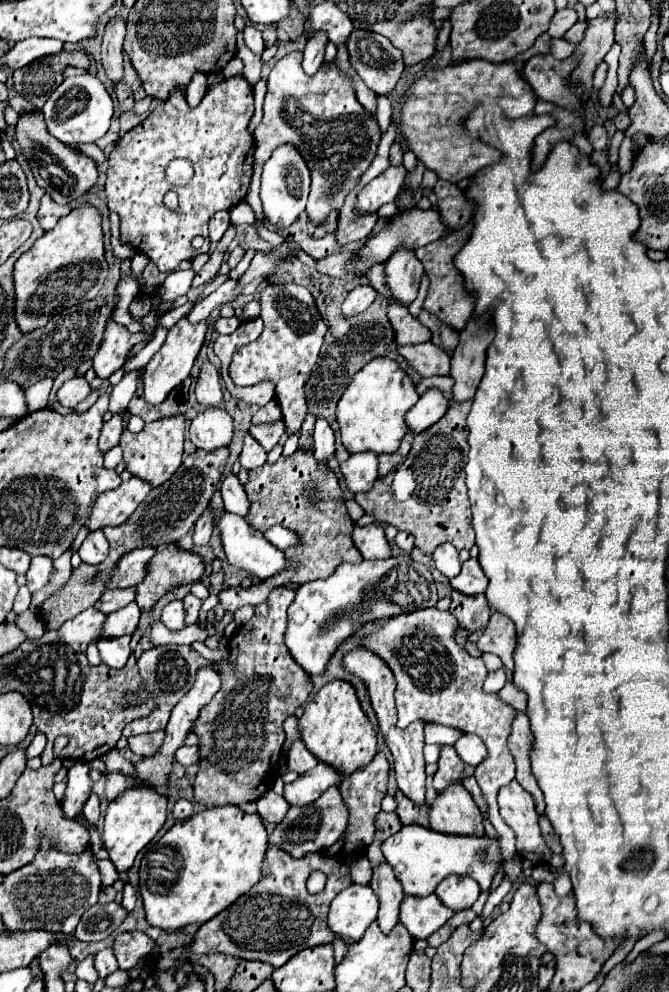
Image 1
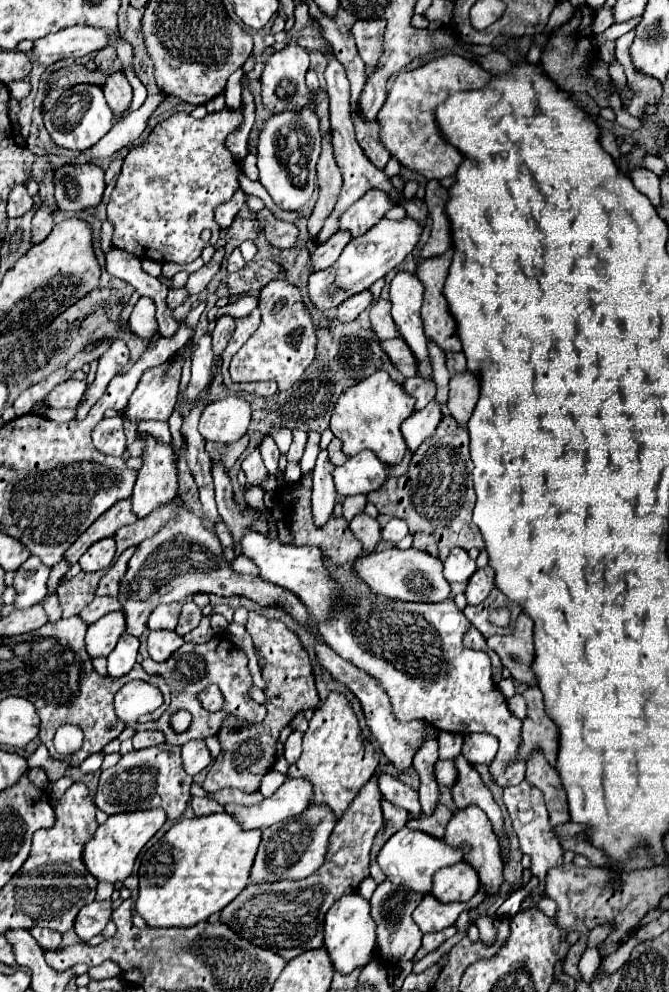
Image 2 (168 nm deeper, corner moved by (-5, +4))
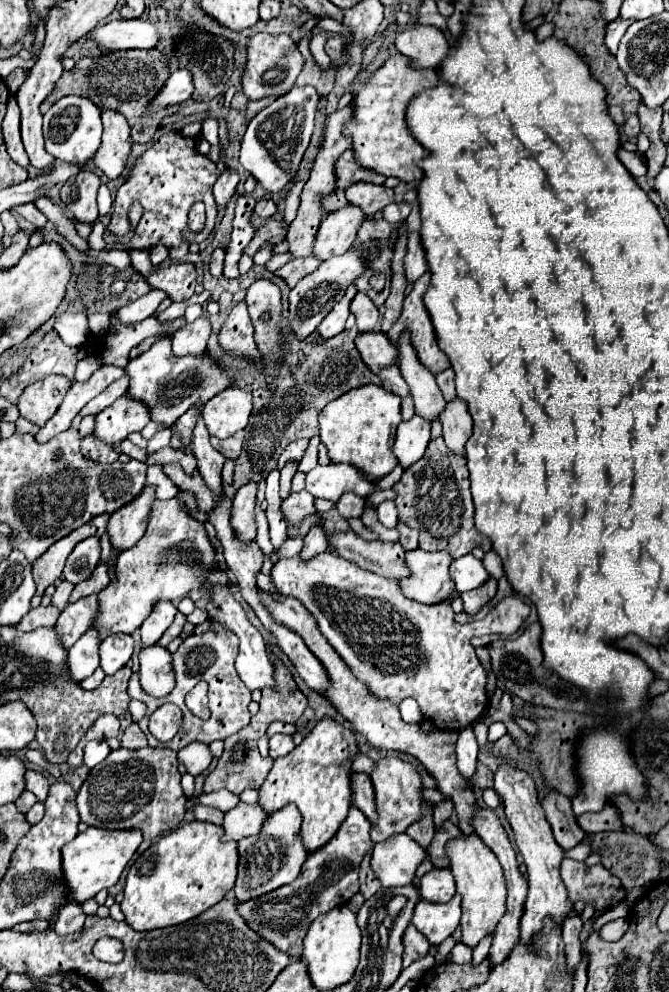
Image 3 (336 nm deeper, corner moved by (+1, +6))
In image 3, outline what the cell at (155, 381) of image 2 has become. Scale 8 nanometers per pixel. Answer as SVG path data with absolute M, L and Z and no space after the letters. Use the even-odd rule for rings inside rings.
M127 393L121 395L107 411L97 415L95 435L109 443L121 443L131 431L141 431L151 421L151 411L139 399L127 399Z

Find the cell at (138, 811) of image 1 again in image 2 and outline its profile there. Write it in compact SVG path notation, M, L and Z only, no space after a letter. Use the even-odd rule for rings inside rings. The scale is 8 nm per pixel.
M151 809L151 811L145 811L145 813L121 813L121 815L109 817L97 829L95 837L85 843L83 863L85 863L87 871L97 881L107 881L107 883L125 881L133 871L133 863L135 863L139 851L161 829L165 819L167 817L165 817L165 813L161 813L161 809L157 809L157 811Z

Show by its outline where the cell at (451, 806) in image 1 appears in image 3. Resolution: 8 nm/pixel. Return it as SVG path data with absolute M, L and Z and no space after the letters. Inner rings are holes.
M461 833L459 837L449 839L445 851L451 859L451 871L455 875L457 893L463 897L463 903L461 903L461 907L463 907L461 943L465 943L469 947L475 947L487 933L495 931L497 921L505 913L507 893L505 893L503 869L499 867L499 861L495 859L495 853L475 833L469 833L469 835Z

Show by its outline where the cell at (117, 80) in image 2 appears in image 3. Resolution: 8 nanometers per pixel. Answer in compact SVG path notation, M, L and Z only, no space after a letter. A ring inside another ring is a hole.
M103 109L103 143L95 153L97 167L109 177L117 179L125 169L125 159L131 151L131 137L129 137L129 123L119 111Z

